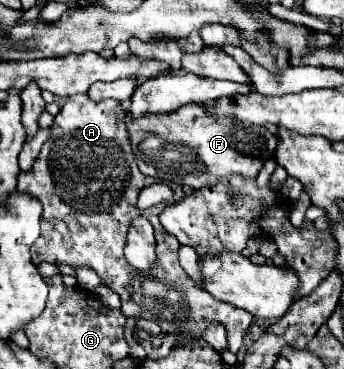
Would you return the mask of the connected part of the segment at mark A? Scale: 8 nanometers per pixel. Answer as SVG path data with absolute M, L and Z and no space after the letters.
M78 95L66 99L60 113L54 117L50 139L44 143L32 173L18 175L18 191L36 197L44 207L42 233L32 245L32 263L60 261L74 269L88 265L102 277L106 287L120 295L121 311L127 318L155 320L164 329L162 333L178 333L174 349L192 339L202 339L204 331L214 321L220 321L226 327L230 351L236 353L254 317L228 303L212 299L208 291L196 287L178 263L178 241L170 239L156 219L152 221L158 241L156 269L146 275L130 267L124 259L128 227L132 219L140 217L140 209L136 209L138 193L154 181L152 177L142 175L136 165L124 117L126 111L116 99L94 103L92 109L78 109Z

